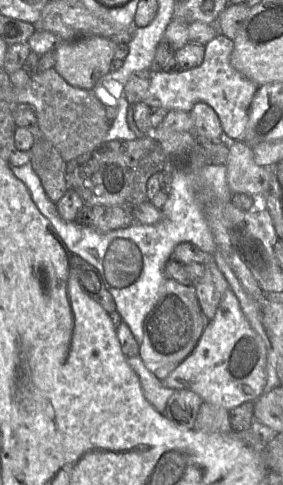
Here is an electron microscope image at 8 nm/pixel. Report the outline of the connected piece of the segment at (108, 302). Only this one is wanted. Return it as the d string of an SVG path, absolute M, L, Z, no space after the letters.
M79 256L70 257L70 275L78 282L81 290L91 299L99 303L108 313L116 310L116 305L111 294L103 284L103 280L92 265Z

